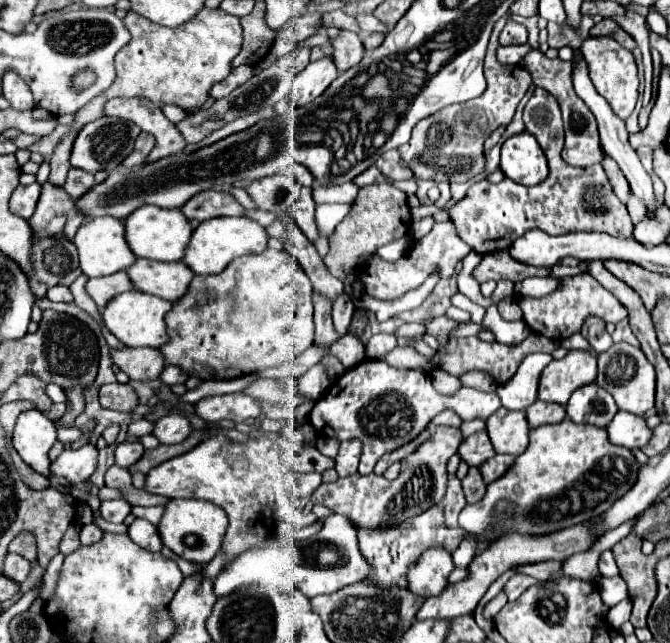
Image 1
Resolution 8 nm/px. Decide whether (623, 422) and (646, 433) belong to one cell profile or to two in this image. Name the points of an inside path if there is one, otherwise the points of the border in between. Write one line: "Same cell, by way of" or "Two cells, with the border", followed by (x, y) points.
Same cell, by way of (637, 427)

